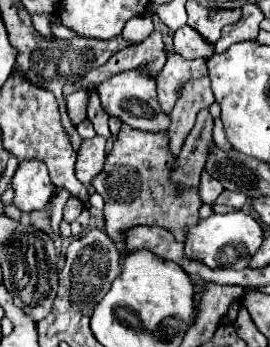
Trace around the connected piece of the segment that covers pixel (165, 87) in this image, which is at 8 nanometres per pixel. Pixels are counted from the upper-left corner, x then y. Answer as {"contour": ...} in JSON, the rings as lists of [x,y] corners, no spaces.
{"contour":[[[176,53],[168,55],[168,61],[162,69],[162,73],[156,77],[156,91],[158,91],[158,103],[164,113],[170,113],[180,87],[190,79],[200,79],[206,75],[206,61],[200,59],[184,59]]]}

